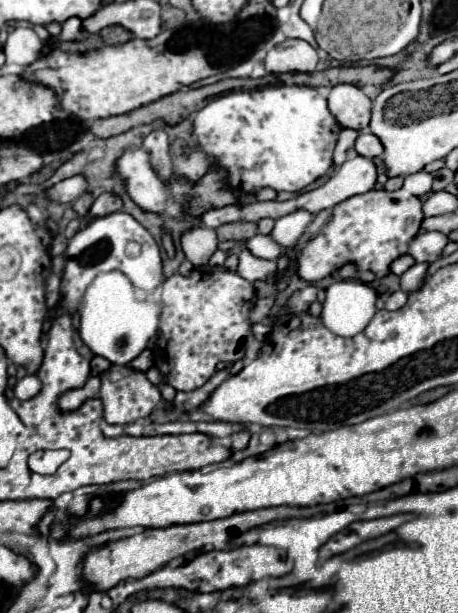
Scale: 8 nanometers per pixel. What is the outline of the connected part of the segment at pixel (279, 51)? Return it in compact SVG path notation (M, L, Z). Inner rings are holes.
M286 39L272 47L264 57L264 67L268 73L288 73L288 71L314 71L318 63L316 49L302 39Z

